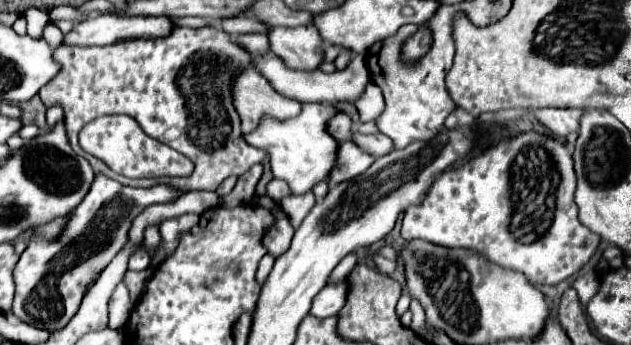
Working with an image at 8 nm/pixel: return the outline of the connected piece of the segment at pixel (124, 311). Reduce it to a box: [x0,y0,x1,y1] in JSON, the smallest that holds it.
[108,282,132,328]

